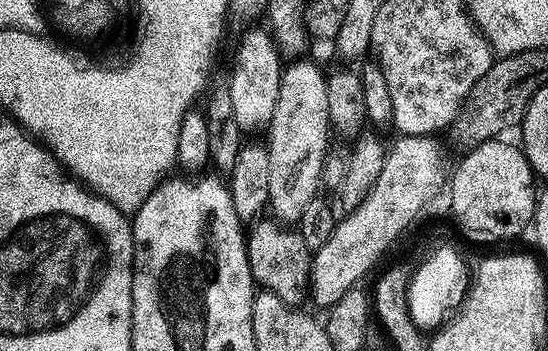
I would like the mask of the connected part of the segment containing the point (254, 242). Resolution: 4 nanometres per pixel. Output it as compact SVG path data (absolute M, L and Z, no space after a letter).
M259 218L248 228L246 253L252 278L259 289L276 294L285 304L301 305L301 300L308 296L311 250L304 246L304 238L293 227L274 218L266 219Z

